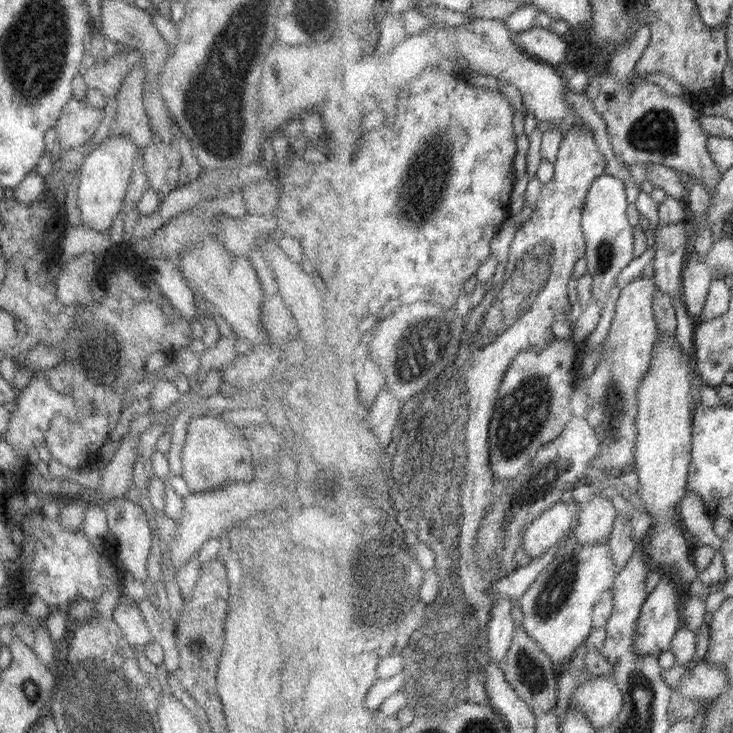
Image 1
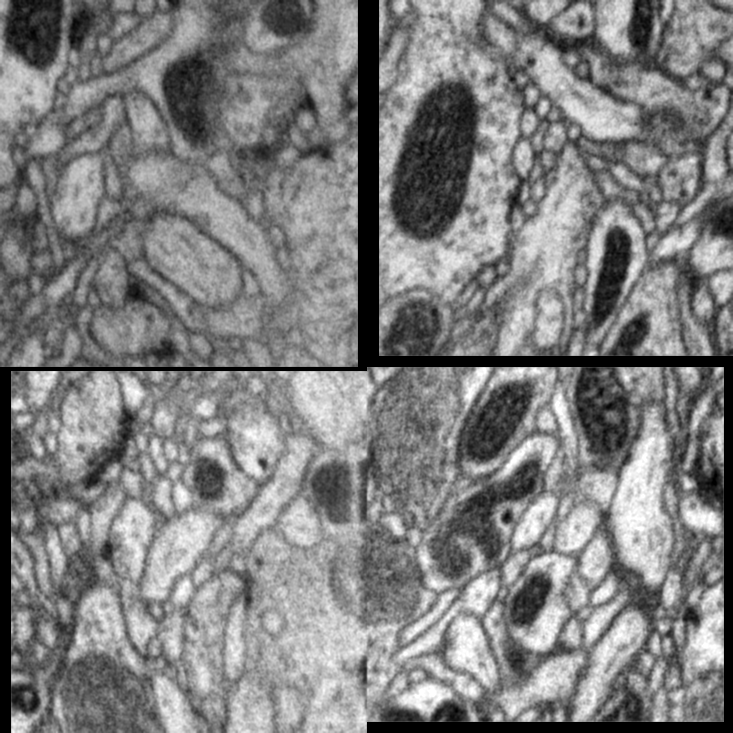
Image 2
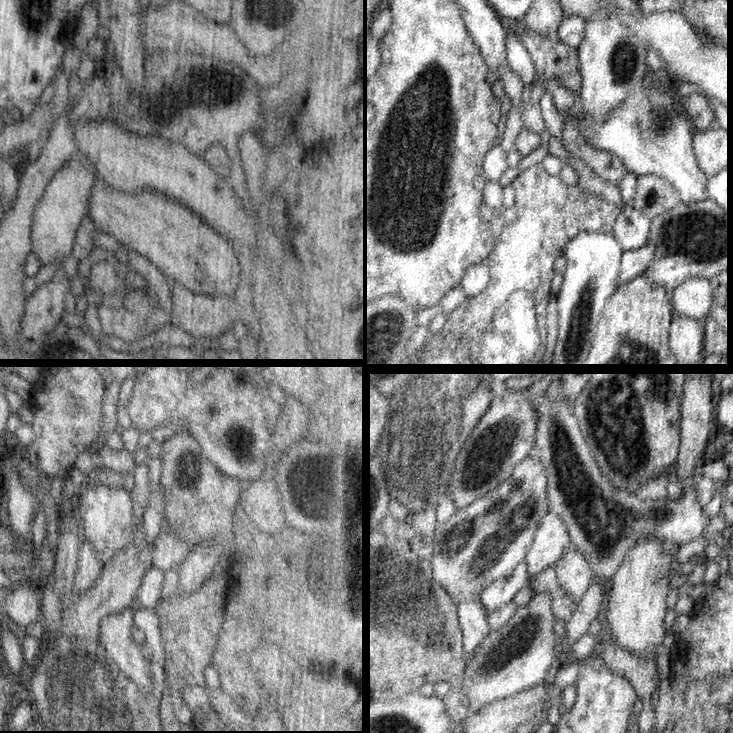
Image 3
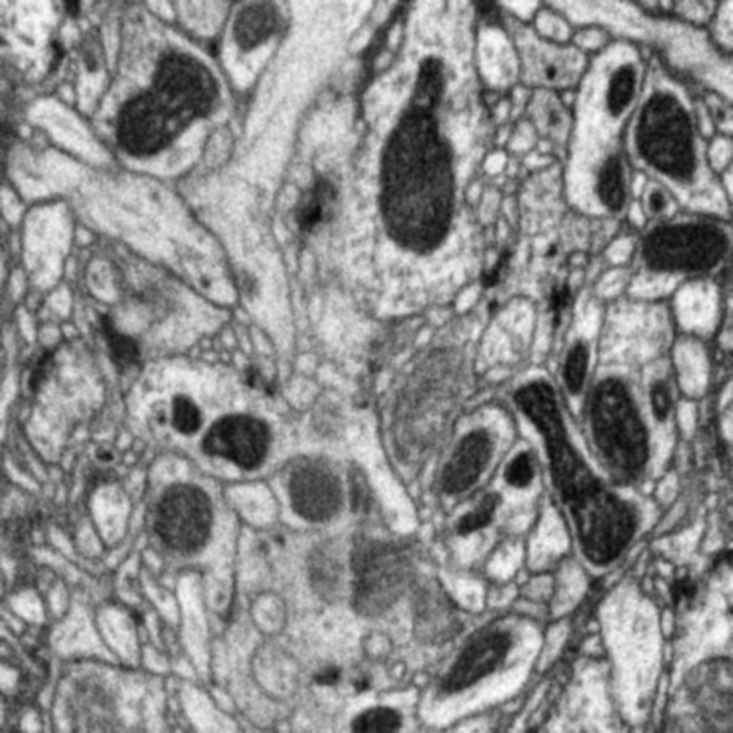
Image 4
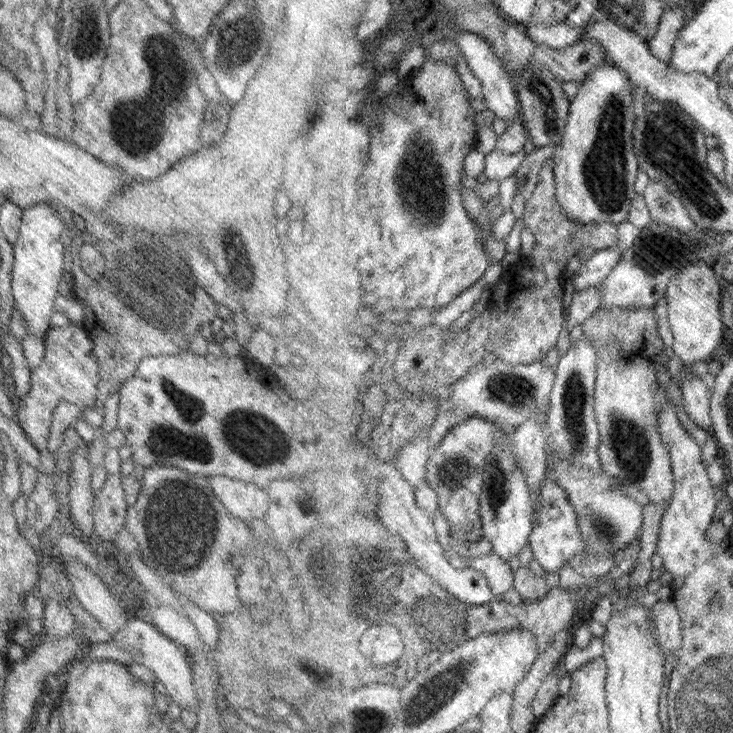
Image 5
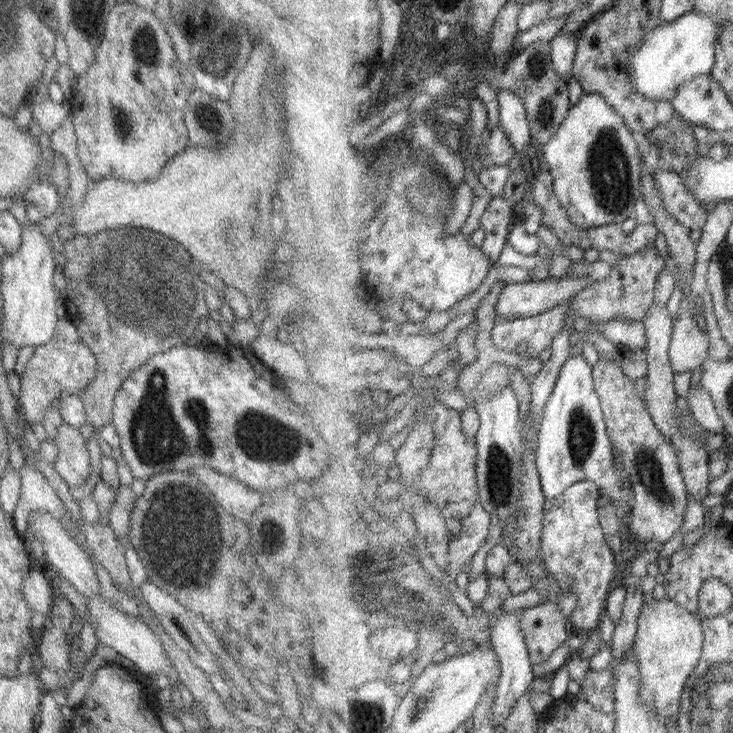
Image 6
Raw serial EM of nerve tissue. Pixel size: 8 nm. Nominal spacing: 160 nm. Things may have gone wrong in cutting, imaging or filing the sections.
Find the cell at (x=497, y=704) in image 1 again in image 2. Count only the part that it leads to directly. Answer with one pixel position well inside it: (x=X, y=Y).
(x=468, y=644)

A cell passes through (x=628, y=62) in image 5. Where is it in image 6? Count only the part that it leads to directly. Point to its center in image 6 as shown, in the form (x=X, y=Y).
(x=702, y=102)

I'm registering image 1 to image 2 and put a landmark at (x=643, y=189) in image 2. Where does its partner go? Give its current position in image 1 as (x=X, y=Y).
(x=631, y=200)

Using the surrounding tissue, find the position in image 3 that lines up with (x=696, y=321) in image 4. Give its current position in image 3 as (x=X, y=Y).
(x=689, y=318)

